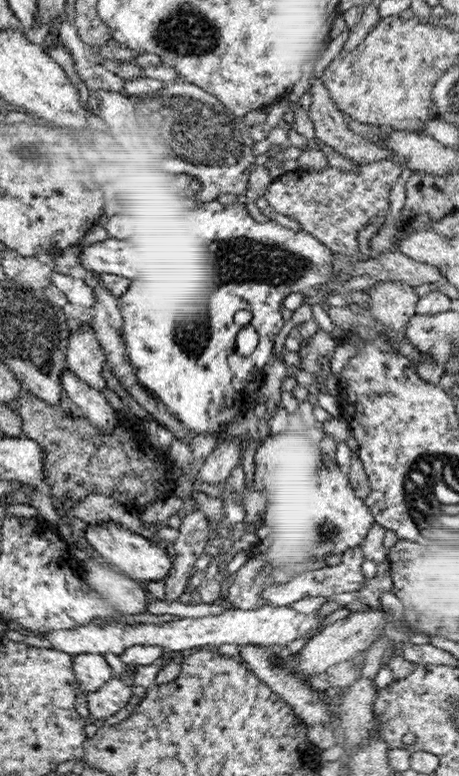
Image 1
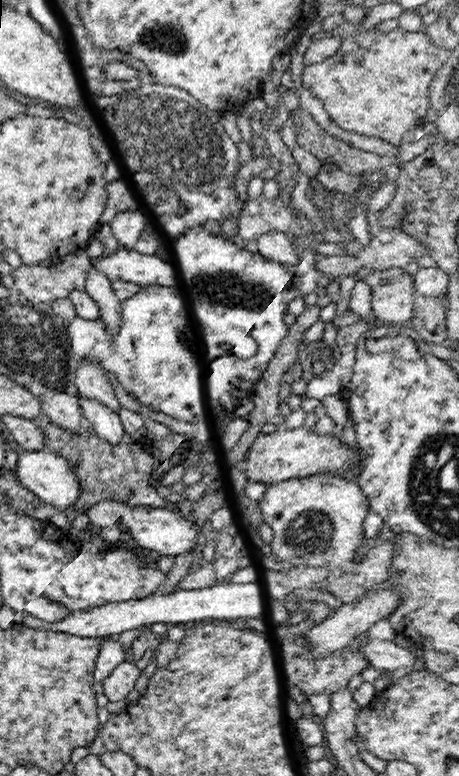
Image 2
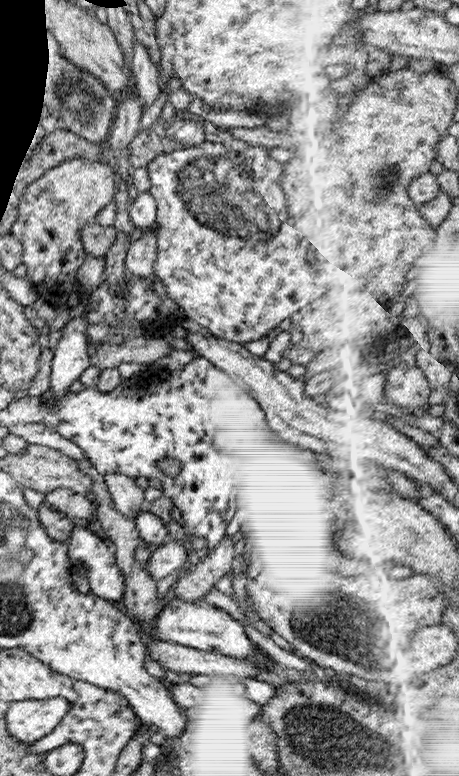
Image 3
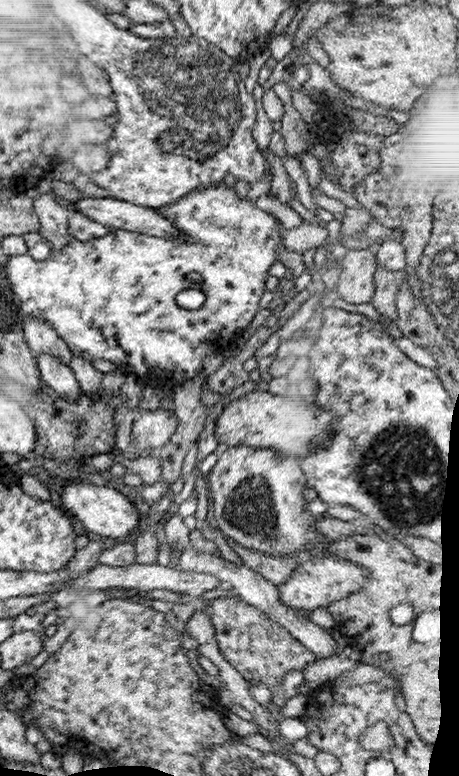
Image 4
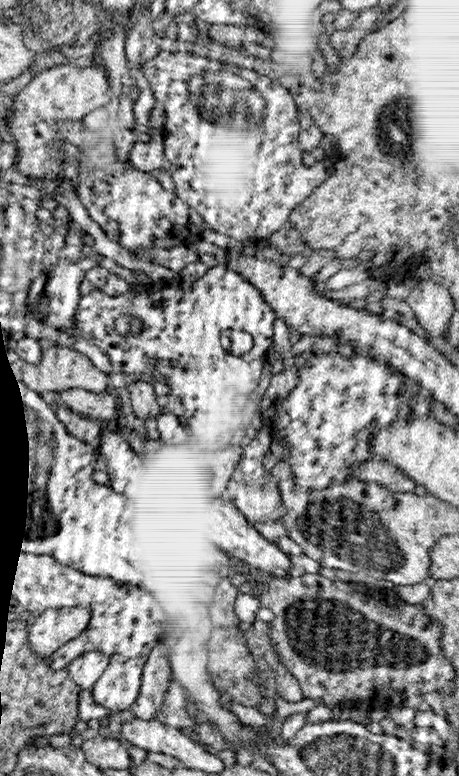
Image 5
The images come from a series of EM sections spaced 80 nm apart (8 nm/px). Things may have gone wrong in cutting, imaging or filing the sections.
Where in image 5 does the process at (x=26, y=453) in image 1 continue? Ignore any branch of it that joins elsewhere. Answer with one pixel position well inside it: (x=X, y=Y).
(x=127, y=475)

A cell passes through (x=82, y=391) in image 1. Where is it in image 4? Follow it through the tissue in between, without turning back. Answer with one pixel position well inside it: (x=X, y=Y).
(x=56, y=377)

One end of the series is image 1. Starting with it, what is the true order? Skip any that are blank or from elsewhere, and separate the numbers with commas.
1, 2, 4, 3, 5

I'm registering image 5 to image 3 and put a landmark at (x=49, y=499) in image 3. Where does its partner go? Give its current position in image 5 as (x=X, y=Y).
(x=65, y=399)

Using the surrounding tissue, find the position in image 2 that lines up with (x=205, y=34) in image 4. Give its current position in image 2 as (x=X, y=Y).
(x=173, y=81)

